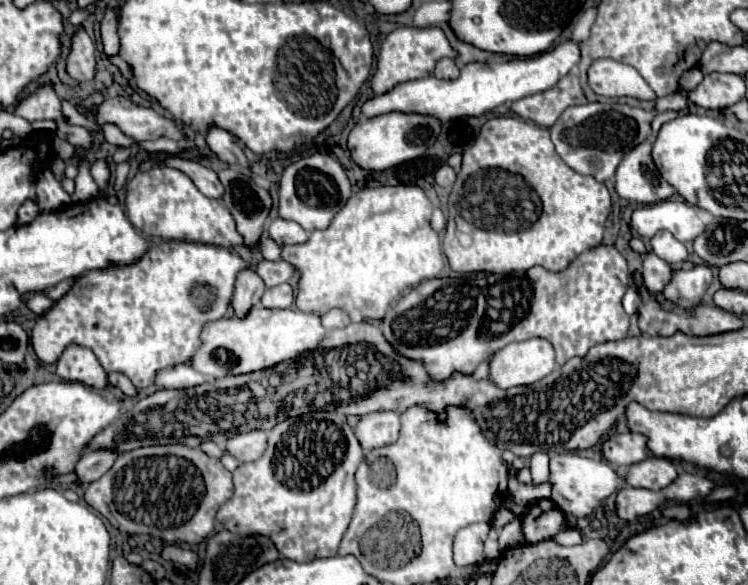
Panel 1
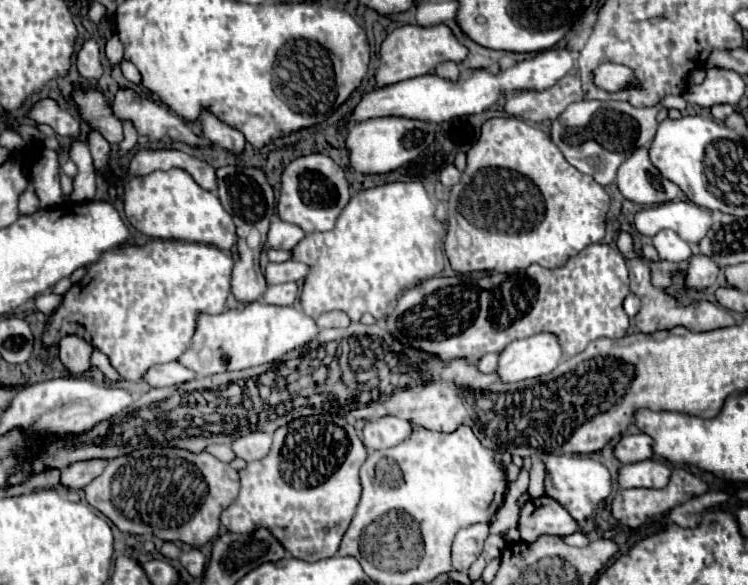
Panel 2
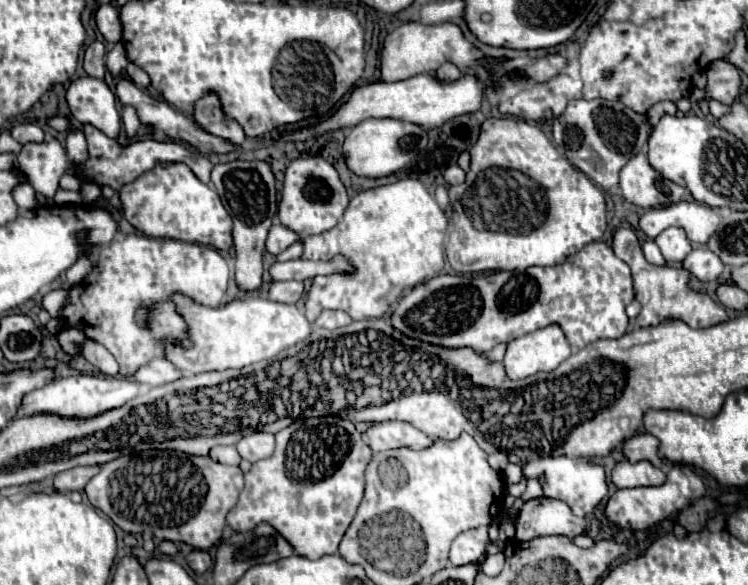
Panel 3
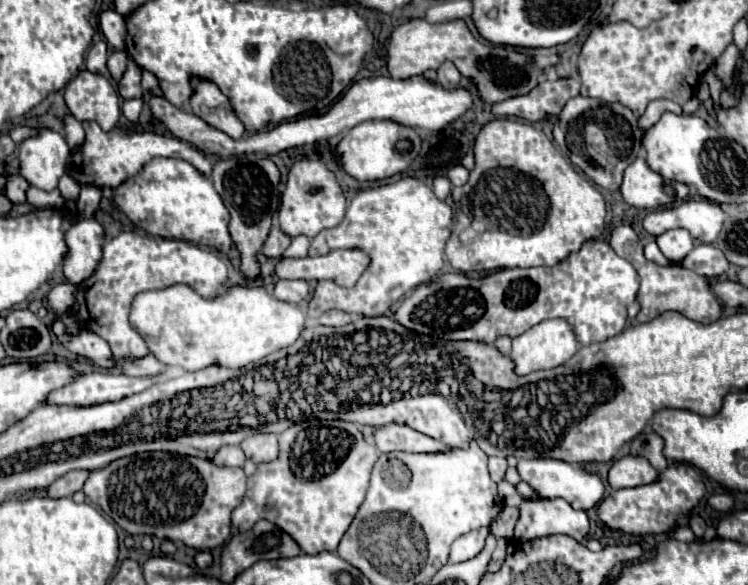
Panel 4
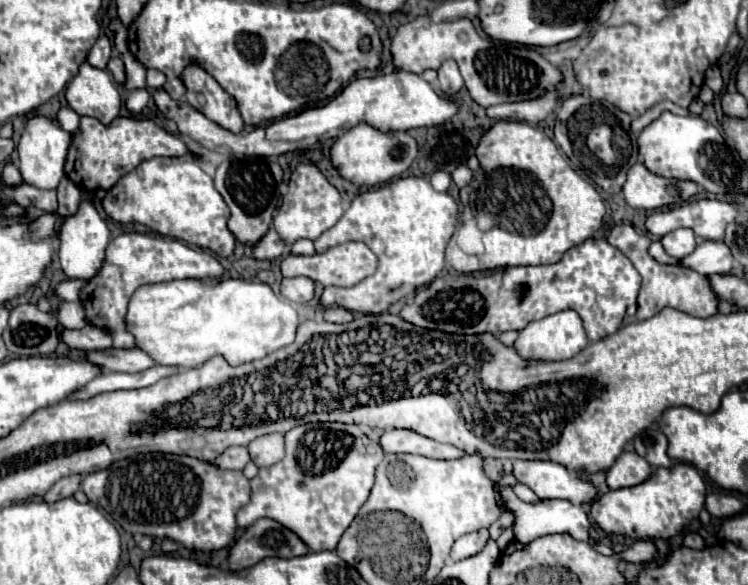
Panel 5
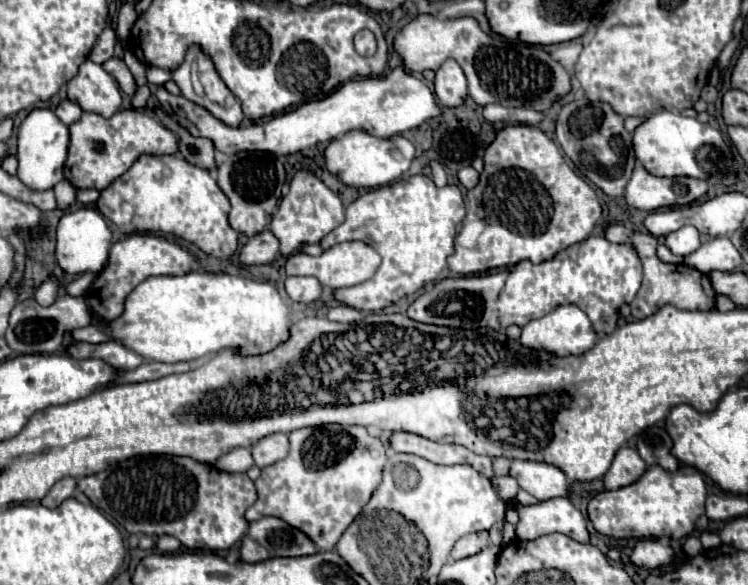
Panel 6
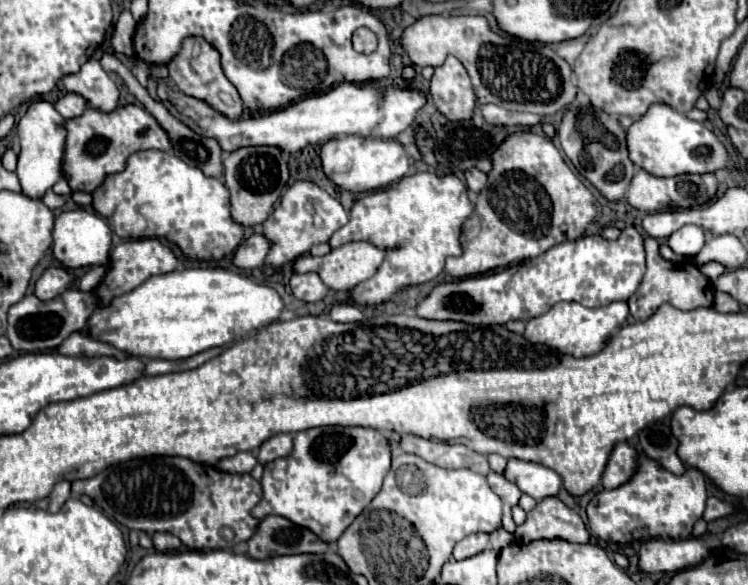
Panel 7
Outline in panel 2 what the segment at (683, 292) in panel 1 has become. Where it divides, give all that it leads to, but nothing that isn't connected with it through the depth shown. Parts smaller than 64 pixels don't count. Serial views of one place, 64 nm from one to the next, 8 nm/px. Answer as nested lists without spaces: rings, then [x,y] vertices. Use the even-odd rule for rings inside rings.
[[[698,254],[690,262],[688,274],[684,274],[684,286],[690,288],[690,290],[696,290],[696,292],[702,292],[702,290],[706,290],[708,286],[714,284],[718,270],[720,268],[714,264],[712,258]]]

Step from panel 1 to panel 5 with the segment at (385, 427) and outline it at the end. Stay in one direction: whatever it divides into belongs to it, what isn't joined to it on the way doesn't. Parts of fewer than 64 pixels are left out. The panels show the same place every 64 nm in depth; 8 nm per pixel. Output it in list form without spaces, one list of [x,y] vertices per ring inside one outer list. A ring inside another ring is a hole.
[[[406,428],[386,430],[380,436],[380,446],[384,448],[384,452],[410,452],[410,454],[422,454],[428,458],[458,458],[464,454],[454,446],[440,444],[436,440],[430,440]]]

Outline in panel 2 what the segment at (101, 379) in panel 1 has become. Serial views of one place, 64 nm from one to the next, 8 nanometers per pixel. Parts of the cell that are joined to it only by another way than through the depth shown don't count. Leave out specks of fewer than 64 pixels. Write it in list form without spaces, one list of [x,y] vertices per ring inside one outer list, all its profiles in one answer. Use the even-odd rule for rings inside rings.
[[[66,336],[58,344],[58,354],[64,370],[70,374],[82,376],[92,370],[92,346],[78,336]]]

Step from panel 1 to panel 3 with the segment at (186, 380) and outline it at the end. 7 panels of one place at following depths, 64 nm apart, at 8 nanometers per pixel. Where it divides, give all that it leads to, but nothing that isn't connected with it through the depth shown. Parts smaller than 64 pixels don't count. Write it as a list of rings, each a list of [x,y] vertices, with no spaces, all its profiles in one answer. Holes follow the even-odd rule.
[[[154,358],[150,364],[142,366],[134,378],[142,384],[148,384],[148,386],[162,386],[162,384],[168,384],[172,380],[178,380],[182,378],[184,372],[178,370],[172,362],[164,360],[164,358]]]

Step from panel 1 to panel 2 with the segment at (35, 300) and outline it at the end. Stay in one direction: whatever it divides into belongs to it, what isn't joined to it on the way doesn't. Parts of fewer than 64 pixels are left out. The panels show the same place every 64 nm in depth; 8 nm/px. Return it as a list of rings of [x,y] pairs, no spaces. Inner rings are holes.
[[[40,294],[40,296],[36,296],[36,310],[50,316],[58,308],[60,300],[62,300],[62,296],[56,296],[56,294]]]

